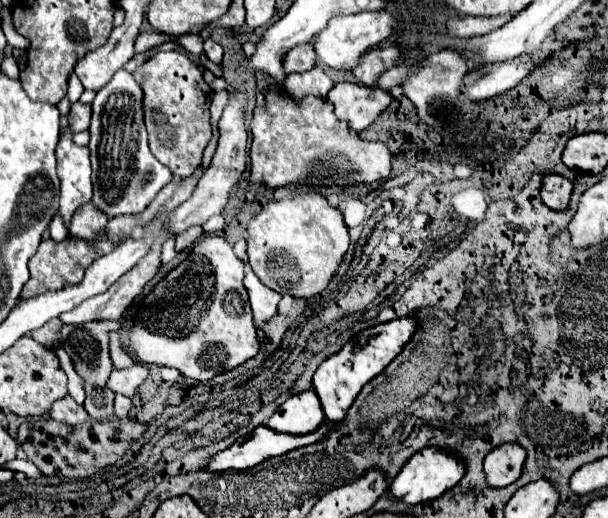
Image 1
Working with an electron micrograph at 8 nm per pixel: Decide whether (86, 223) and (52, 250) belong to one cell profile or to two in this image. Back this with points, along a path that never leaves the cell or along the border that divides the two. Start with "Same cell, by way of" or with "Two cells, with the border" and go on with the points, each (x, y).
Two cells, with the border (70, 236), (83, 239), (94, 238), (94, 236), (97, 236), (99, 234), (100, 230), (106, 228)

